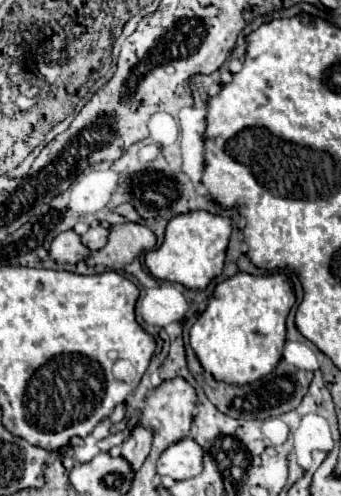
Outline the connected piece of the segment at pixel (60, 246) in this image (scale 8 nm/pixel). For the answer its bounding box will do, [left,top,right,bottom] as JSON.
[50,230,90,264]

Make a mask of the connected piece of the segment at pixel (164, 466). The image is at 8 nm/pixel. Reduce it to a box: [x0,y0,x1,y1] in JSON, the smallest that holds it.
[156,438,202,480]

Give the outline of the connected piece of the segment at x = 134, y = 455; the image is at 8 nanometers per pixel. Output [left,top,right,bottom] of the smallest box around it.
[122,426,152,472]

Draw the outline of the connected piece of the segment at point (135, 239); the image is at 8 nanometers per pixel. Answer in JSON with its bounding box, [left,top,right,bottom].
[86,222,156,266]

